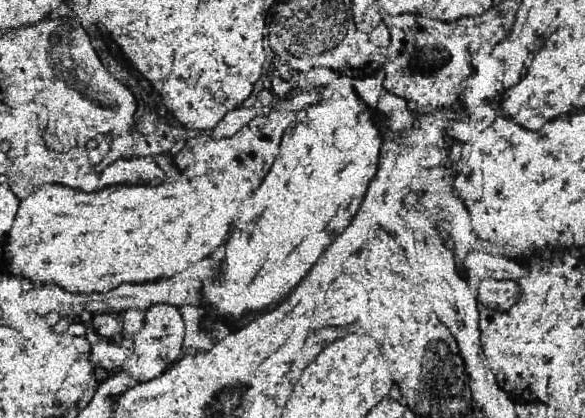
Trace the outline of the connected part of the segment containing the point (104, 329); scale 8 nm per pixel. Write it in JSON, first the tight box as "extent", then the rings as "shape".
{"extent":[95,312,122,339],"shape":[[[101,312],[101,314],[97,316],[95,324],[97,324],[97,332],[107,339],[112,339],[122,329],[118,315],[109,314],[109,312]]]}

